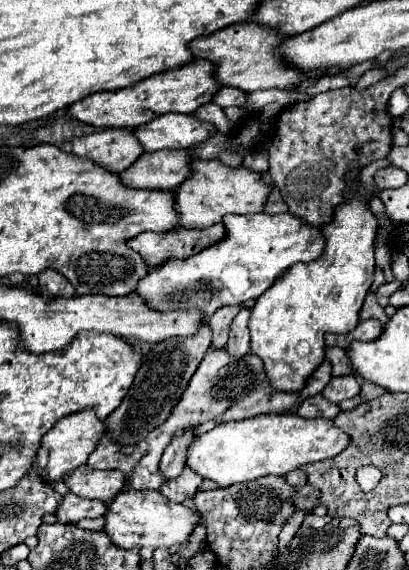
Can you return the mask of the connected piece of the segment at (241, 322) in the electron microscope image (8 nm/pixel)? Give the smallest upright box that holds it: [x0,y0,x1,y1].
[226,309,250,357]

